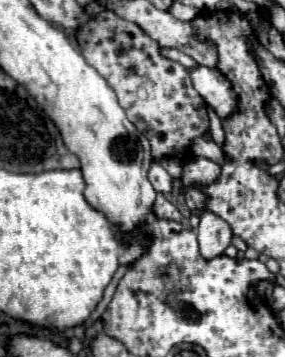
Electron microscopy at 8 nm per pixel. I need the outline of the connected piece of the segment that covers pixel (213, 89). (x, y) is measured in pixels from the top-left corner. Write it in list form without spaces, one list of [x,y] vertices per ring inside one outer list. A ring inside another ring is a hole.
[[[196,66],[188,72],[196,92],[214,108],[220,118],[226,118],[236,110],[236,94],[220,70]]]

